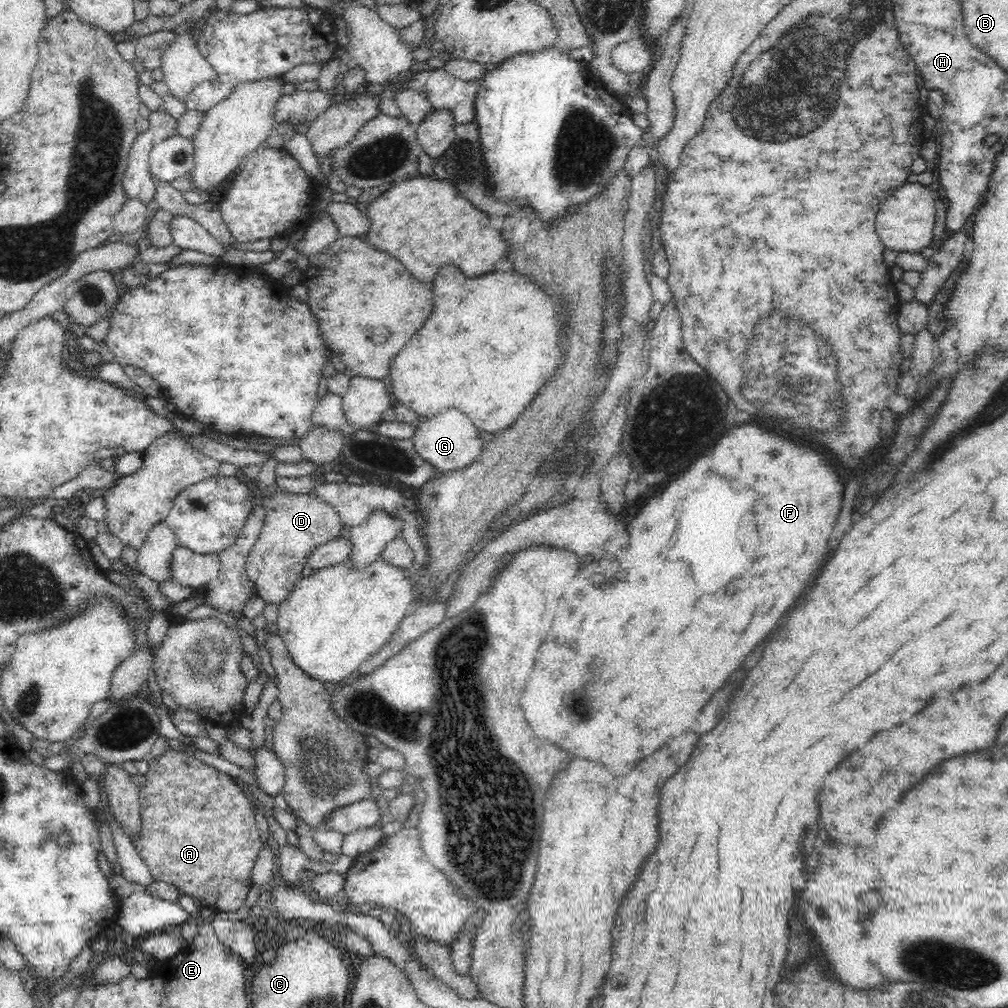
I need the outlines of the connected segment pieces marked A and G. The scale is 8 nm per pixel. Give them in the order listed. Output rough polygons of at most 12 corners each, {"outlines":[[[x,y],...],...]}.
{"outlines":[[[151,760],[129,835],[156,881],[236,912],[261,849],[231,776]],[[446,409],[410,440],[443,475],[471,465],[485,441],[466,414]]]}

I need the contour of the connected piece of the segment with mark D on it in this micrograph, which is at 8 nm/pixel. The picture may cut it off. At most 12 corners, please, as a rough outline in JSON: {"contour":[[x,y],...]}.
{"contour":[[307,494],[264,499],[248,556],[256,595],[279,605],[311,549],[345,530]]}

